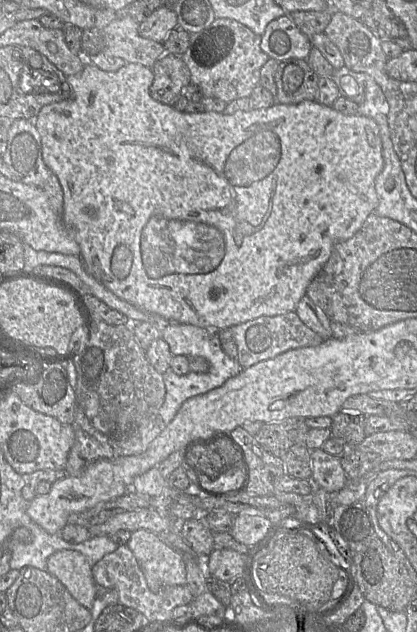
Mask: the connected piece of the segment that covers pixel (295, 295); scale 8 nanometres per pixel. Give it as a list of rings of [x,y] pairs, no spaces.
[[[87,61],[82,72],[66,79],[72,88],[71,98],[42,107],[33,120],[41,137],[43,161],[57,176],[63,191],[62,221],[80,247],[79,256],[87,272],[140,310],[208,330],[224,330],[261,316],[294,312],[334,245],[351,238],[379,204],[375,181],[384,167],[384,159],[379,127],[370,117],[345,115],[317,100],[298,104],[276,102],[268,108],[230,115],[213,111],[180,112],[151,97],[152,68],[138,63],[126,63],[118,71],[107,72]]]

